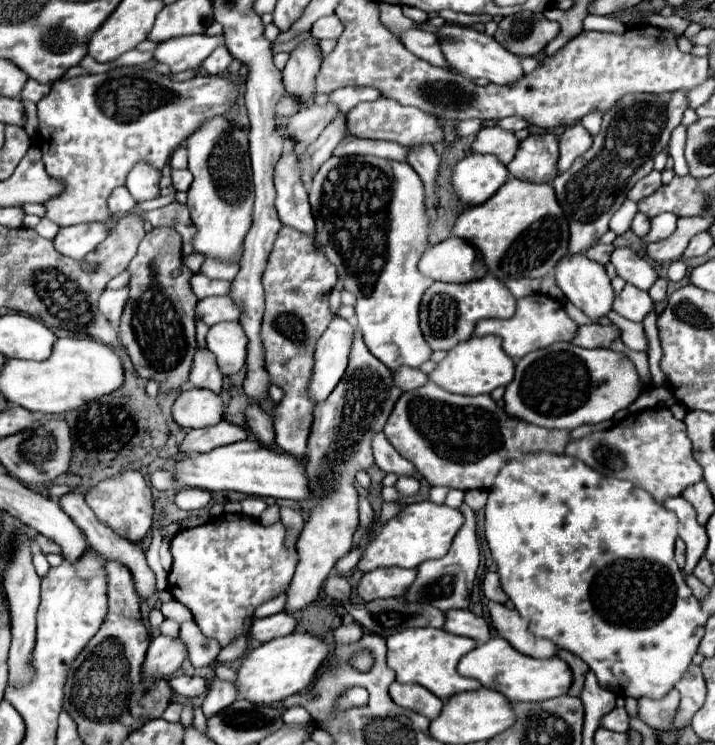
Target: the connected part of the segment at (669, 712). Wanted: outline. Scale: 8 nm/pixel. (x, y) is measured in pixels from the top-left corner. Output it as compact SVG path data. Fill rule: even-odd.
M671 689L663 699L637 699L639 703L639 719L645 721L653 729L669 729L673 715L679 707L679 691Z

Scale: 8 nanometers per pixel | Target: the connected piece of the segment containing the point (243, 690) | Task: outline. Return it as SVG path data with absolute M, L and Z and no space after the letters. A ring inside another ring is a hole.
M289 633L285 637L267 641L261 647L253 649L237 669L237 697L259 705L271 705L283 701L289 695L301 693L315 681L315 675L327 653L329 647L319 637L313 637L309 633Z

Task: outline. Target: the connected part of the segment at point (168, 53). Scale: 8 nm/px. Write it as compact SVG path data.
M207 35L173 37L155 49L153 61L167 65L171 73L193 71L221 43L223 43L221 37L207 37Z

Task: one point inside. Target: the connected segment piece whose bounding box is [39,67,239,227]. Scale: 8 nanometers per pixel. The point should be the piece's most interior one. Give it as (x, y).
(93, 128)

